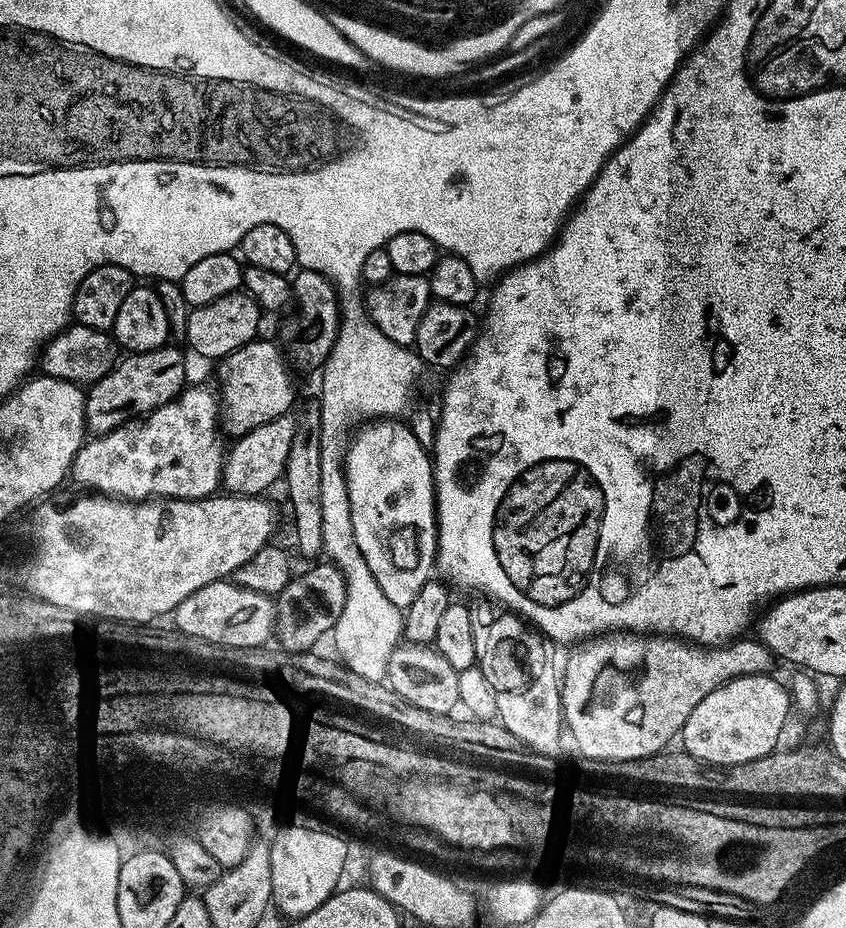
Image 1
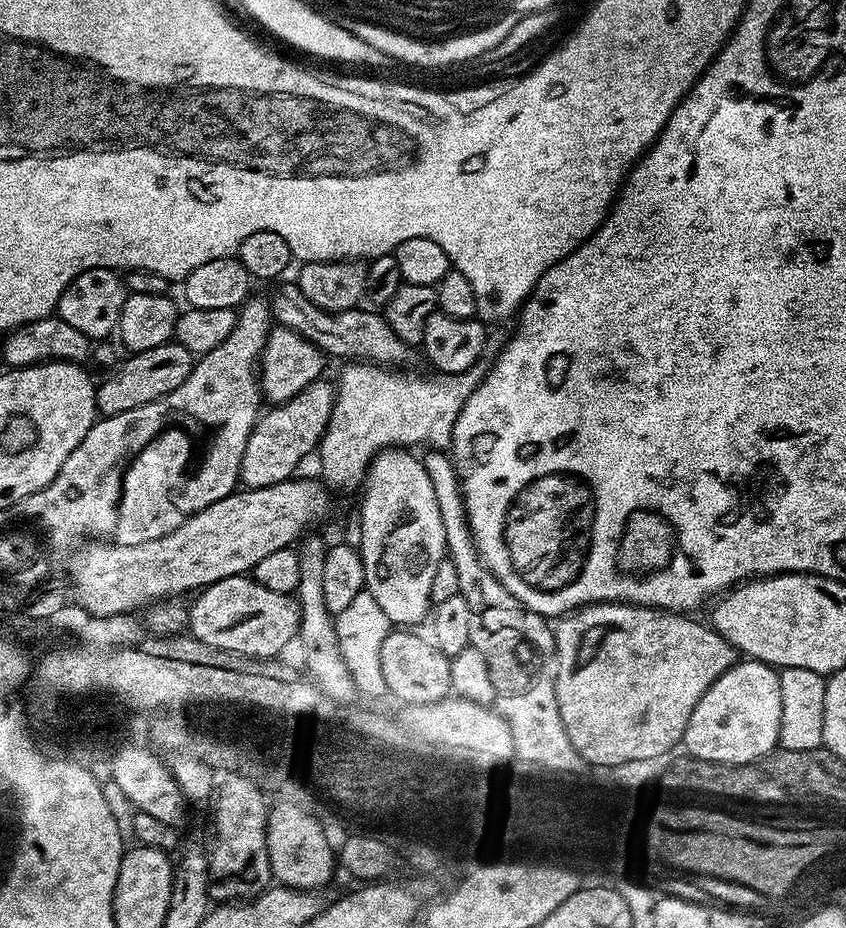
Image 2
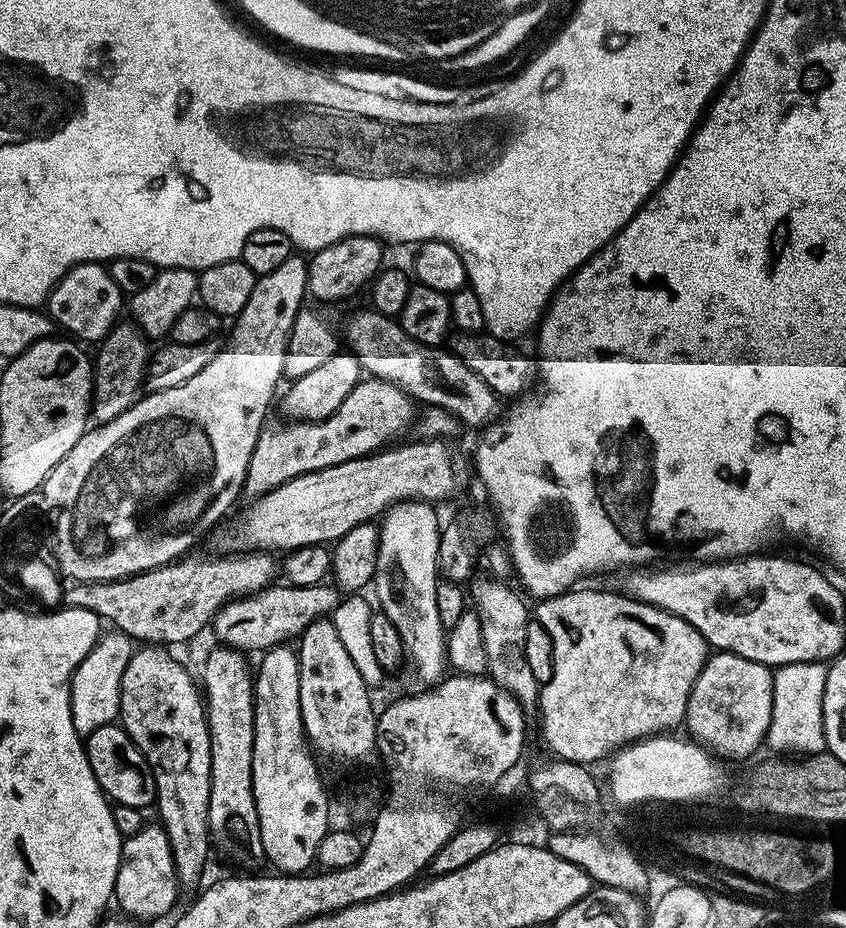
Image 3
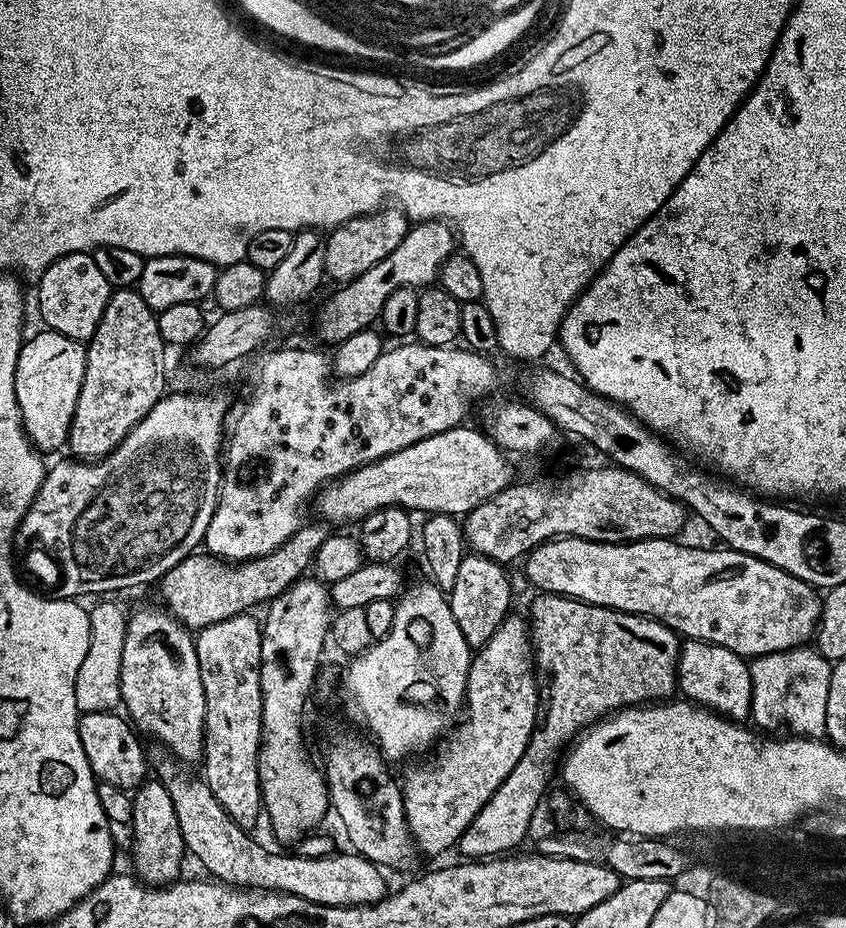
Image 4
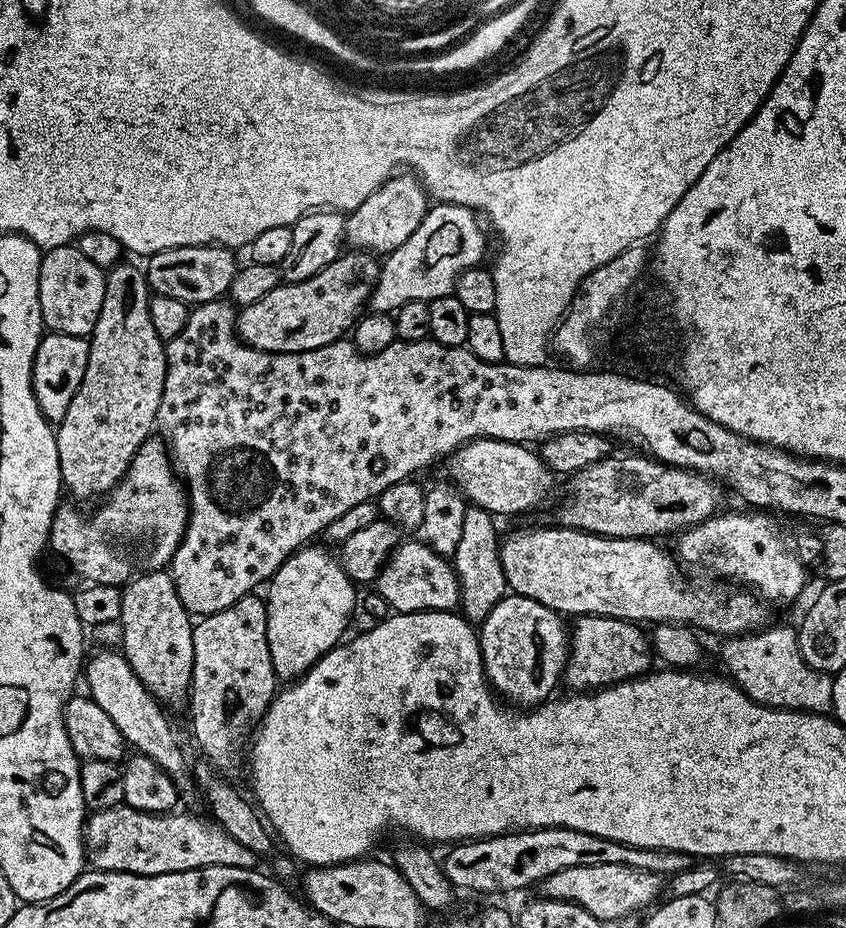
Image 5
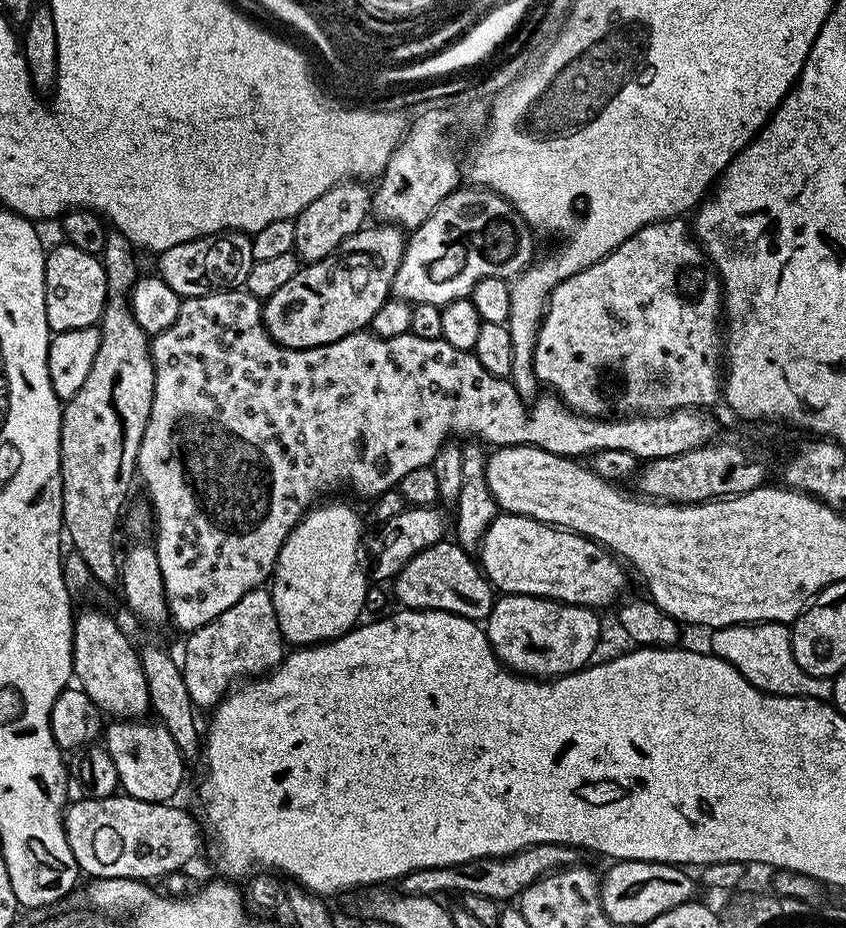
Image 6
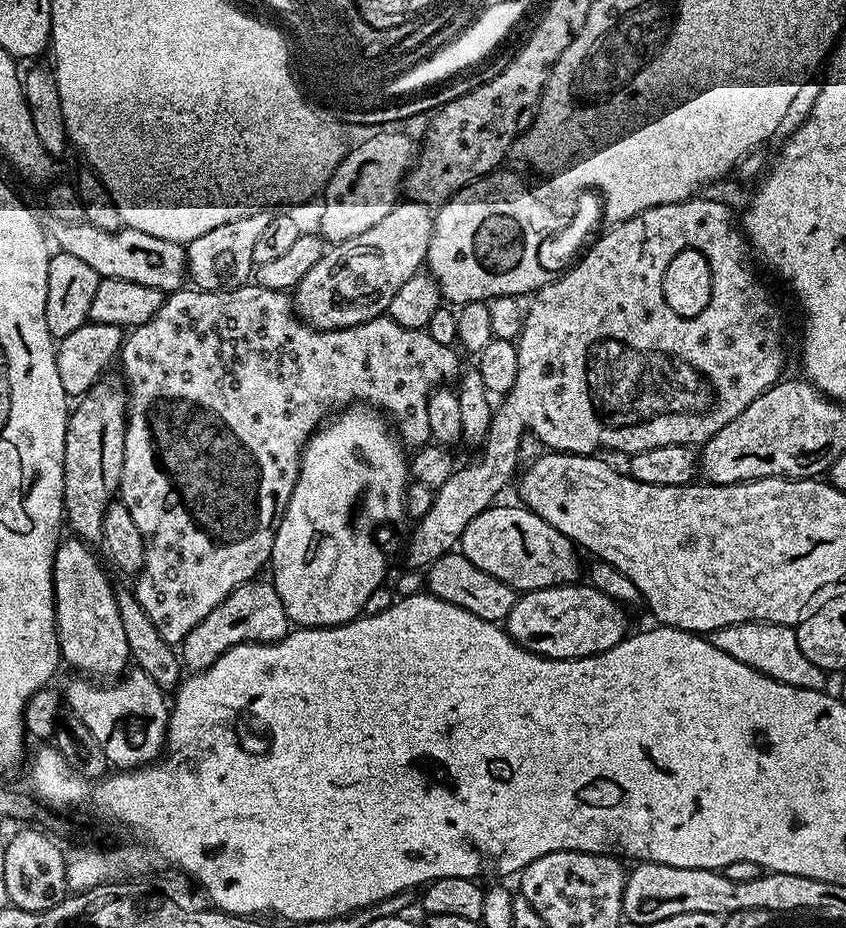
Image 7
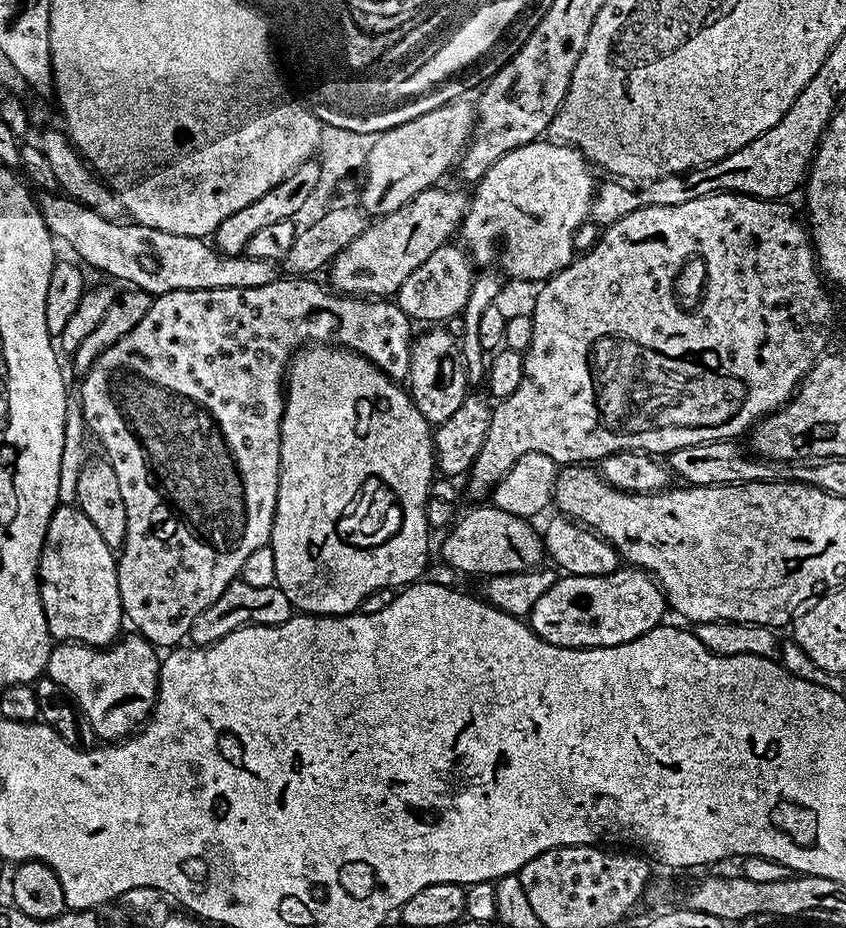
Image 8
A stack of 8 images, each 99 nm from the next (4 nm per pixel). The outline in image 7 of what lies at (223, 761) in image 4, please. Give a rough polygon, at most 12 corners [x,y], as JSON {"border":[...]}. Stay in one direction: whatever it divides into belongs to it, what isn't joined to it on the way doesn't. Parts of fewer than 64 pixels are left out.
{"border":[[238,586],[182,645],[189,669],[290,631],[278,590]]}

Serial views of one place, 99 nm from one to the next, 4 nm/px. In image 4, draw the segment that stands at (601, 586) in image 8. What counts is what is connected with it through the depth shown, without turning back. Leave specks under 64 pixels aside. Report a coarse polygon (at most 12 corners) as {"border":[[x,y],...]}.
{"border":[[525,617],[472,657],[466,715],[402,776],[425,857],[460,835],[538,723]]}

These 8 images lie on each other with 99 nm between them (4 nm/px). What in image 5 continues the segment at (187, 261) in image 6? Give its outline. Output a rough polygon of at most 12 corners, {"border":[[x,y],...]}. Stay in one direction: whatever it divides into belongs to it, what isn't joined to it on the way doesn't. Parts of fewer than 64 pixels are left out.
{"border":[[195,244],[147,257],[148,287],[195,306],[228,295],[237,253]]}

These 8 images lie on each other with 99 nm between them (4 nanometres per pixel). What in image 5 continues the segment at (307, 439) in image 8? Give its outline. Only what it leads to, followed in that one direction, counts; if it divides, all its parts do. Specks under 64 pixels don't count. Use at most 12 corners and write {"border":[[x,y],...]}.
{"border":[[305,546],[266,584],[277,677],[309,672],[345,639],[357,585]]}

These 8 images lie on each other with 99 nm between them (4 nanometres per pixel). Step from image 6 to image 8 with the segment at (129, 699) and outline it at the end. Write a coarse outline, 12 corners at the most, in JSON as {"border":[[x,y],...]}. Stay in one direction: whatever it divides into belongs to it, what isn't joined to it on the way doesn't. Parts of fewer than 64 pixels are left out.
{"border":[[75,505],[40,555],[53,641],[106,648],[125,627],[117,557]]}

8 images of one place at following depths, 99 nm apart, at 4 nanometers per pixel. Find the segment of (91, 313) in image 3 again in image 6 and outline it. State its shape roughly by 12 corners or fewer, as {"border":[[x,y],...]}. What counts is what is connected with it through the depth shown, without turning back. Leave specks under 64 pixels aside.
{"border":[[60,242],[44,258],[49,333],[99,325],[100,256]]}

